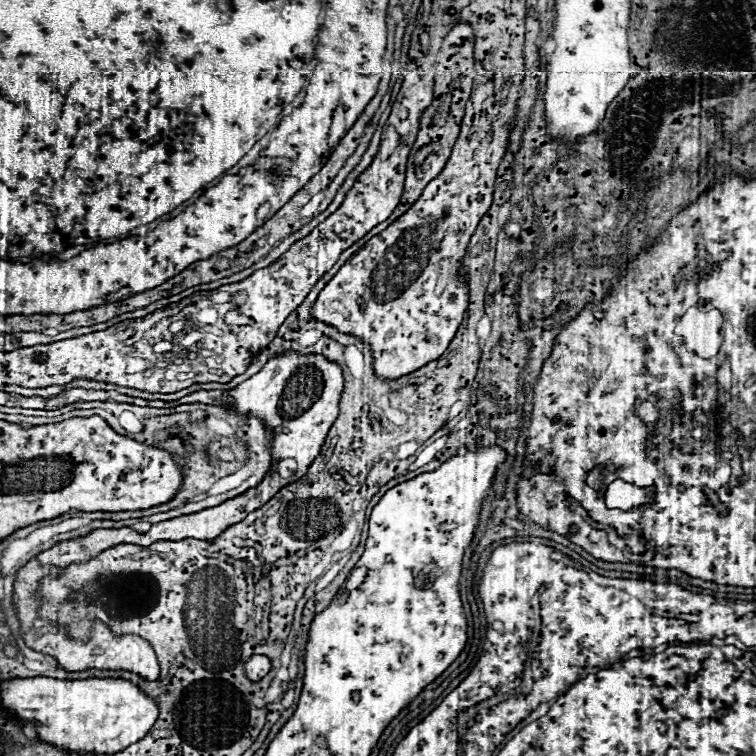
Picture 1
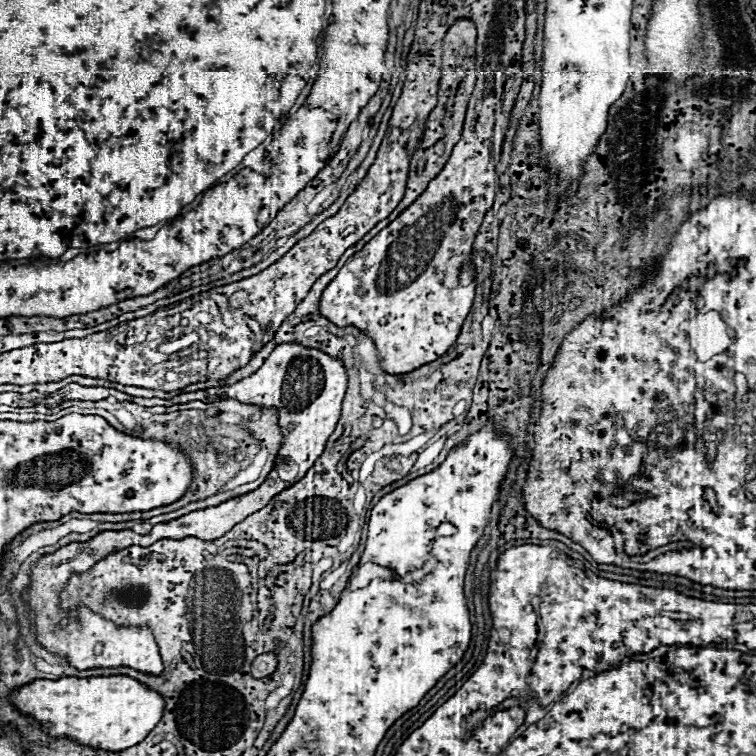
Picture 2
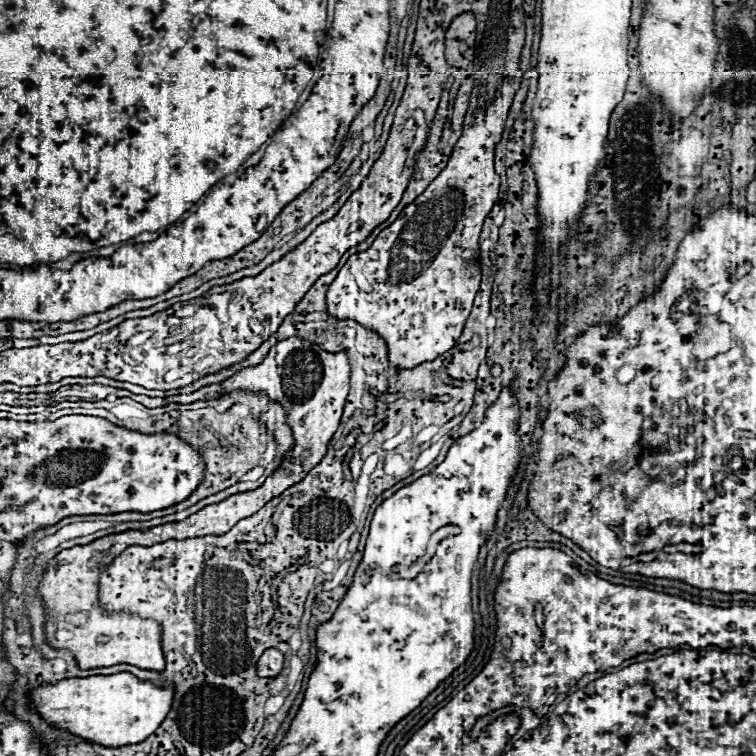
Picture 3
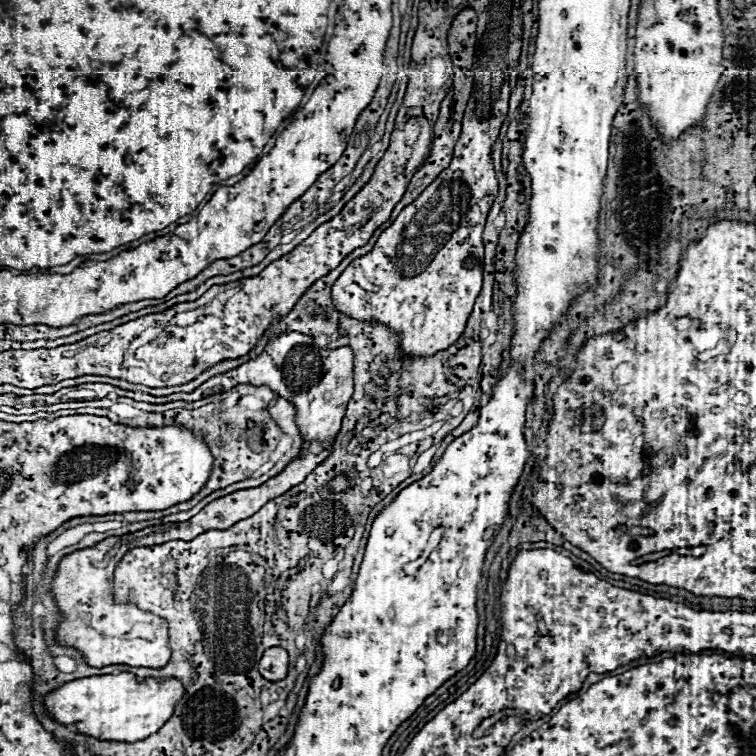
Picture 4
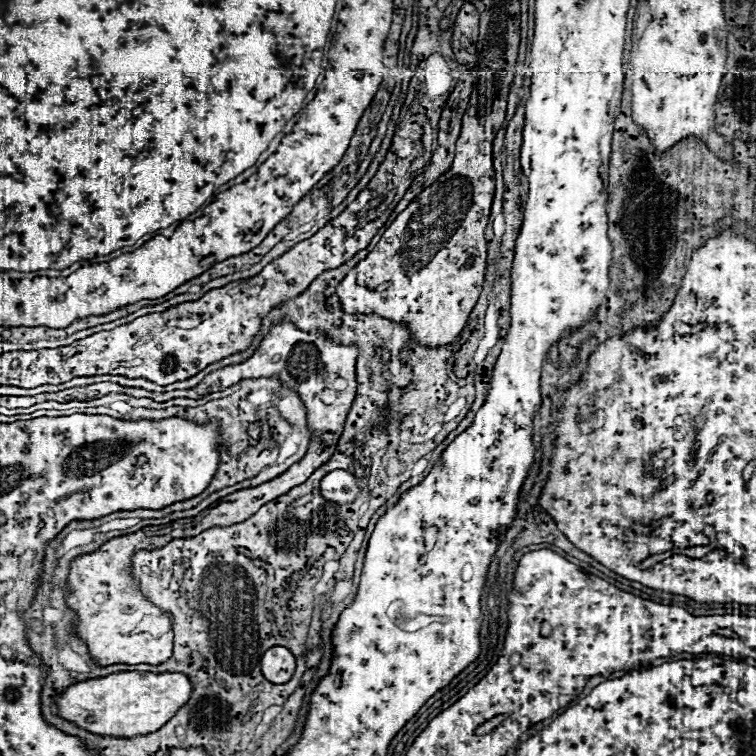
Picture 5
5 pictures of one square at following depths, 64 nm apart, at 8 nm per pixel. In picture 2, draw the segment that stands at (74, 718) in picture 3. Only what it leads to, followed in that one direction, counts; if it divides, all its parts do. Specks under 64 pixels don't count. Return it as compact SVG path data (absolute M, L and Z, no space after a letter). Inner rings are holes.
M92 676L34 680L12 692L14 706L42 722L50 736L66 736L100 750L124 750L142 742L162 720L166 700L130 676Z

